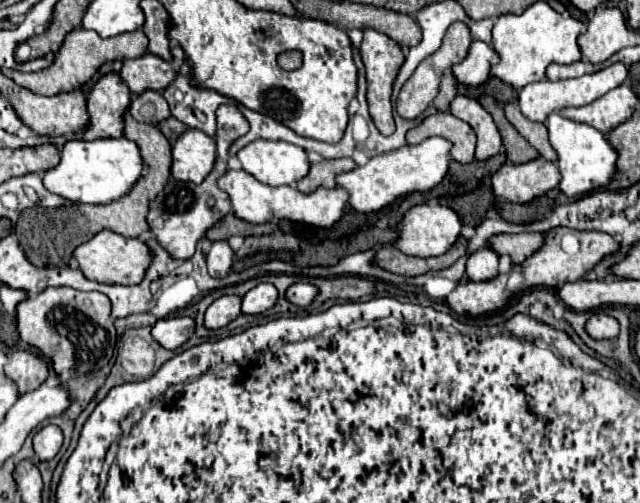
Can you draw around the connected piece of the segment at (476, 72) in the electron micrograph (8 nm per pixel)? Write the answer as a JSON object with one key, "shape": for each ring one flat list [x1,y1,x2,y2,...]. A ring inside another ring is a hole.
{"shape":[[473,41,467,57,461,63,453,65,453,75,459,83,477,87,477,85,487,81,489,69,497,61,499,61,499,57,497,57,497,53,493,51,491,45,487,45,483,41]]}

